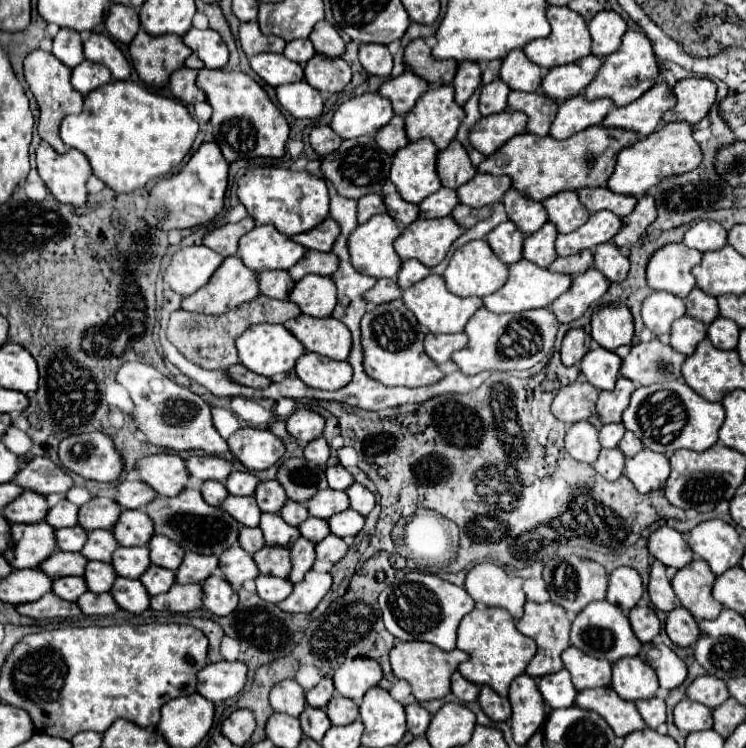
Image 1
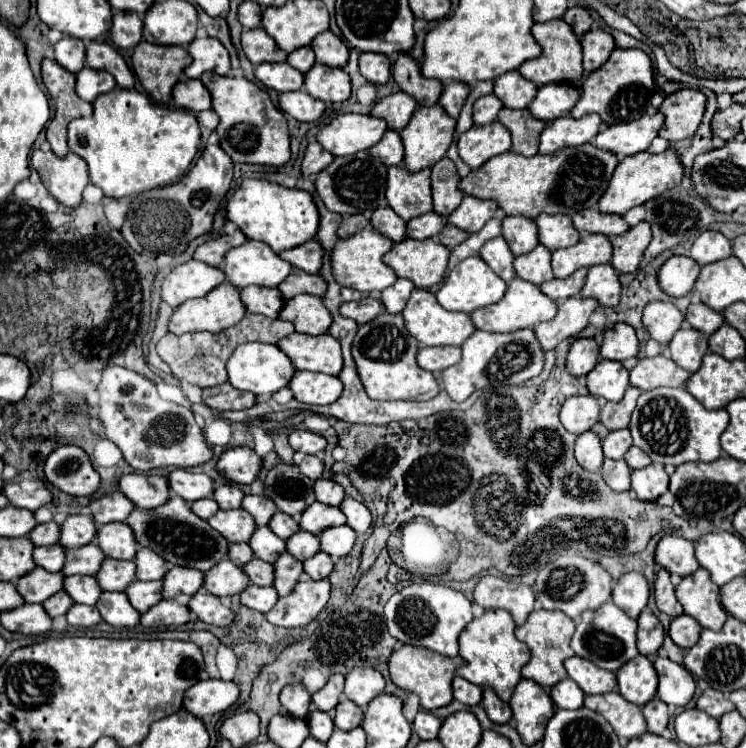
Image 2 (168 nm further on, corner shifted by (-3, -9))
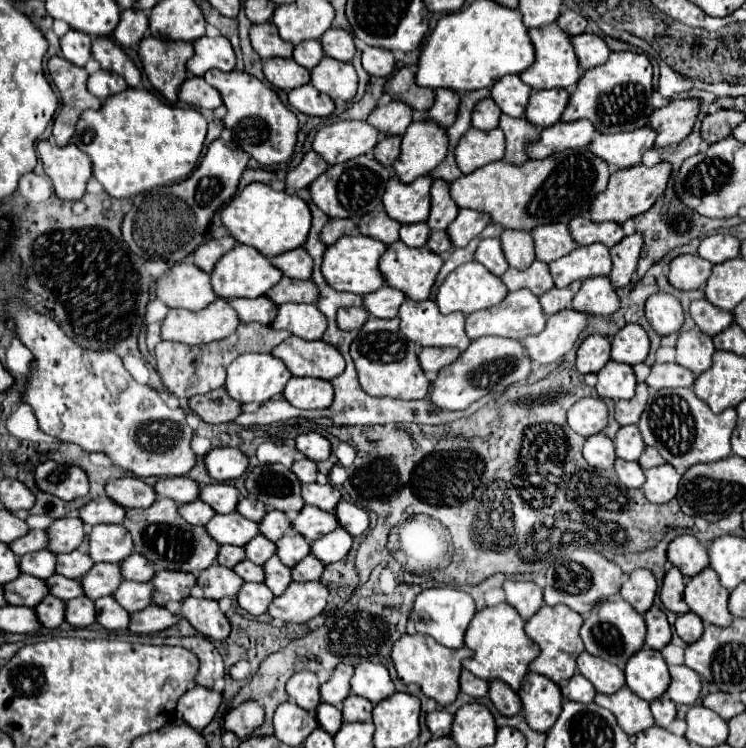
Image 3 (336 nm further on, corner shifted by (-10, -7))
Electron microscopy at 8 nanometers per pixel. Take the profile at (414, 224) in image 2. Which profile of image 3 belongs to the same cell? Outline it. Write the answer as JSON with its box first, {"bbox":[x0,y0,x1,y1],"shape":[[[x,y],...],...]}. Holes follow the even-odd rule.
{"bbox":[400,221,430,247],"shape":[[[426,221],[402,225],[402,229],[400,229],[400,239],[406,245],[410,245],[410,247],[422,247],[422,245],[426,245],[428,237],[430,237],[430,227],[426,225]]]}

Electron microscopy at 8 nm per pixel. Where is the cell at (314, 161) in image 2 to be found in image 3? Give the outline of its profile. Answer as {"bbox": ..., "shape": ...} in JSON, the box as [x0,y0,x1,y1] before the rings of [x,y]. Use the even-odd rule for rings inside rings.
{"bbox":[286,151,328,189],"shape":[[[308,151],[302,159],[302,163],[288,173],[286,185],[292,185],[294,189],[300,187],[308,187],[318,175],[322,175],[328,169],[328,163],[316,153],[316,151]]]}

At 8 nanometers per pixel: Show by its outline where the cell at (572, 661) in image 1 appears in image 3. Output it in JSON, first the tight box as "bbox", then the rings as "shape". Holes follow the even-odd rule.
{"bbox":[578,653,624,693],"shape":[[[590,653],[578,655],[578,671],[596,687],[598,693],[614,693],[624,687],[624,673],[616,665],[592,657]]]}

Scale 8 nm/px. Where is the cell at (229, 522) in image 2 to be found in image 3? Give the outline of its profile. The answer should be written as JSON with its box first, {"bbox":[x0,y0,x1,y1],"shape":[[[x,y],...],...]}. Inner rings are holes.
{"bbox":[206,513,258,545],"shape":[[[240,513],[214,515],[206,529],[220,545],[246,545],[254,535],[258,535],[258,523],[242,517]]]}

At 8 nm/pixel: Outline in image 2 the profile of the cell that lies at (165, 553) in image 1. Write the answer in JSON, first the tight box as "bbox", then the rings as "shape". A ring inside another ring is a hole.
{"bbox":[135,549,167,581],"shape":[[[139,549],[135,555],[135,577],[139,581],[155,581],[155,579],[163,579],[163,575],[167,573],[167,563],[151,549]]]}

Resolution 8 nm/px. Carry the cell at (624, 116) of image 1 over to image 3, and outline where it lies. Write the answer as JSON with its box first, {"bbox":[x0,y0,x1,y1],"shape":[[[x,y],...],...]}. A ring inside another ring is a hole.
{"bbox":[590,125,656,167],"shape":[[[646,125],[634,131],[622,131],[616,135],[596,135],[590,143],[590,151],[602,157],[614,167],[632,167],[642,161],[642,155],[654,145],[656,131]]]}

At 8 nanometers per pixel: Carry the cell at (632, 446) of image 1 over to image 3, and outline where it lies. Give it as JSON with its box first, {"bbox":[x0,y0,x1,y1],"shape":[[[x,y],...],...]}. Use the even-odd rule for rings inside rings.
{"bbox":[638,447,664,471],"shape":[[[646,447],[646,449],[644,449],[644,453],[640,455],[638,463],[640,463],[640,467],[646,471],[646,469],[652,469],[652,467],[662,465],[662,463],[664,463],[664,459],[660,457],[658,449],[654,449],[654,447]]]}

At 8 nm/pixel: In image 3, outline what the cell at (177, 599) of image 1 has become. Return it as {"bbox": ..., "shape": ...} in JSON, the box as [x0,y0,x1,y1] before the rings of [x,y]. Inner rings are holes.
{"bbox":[130,605,178,633],"shape":[[[148,605],[146,609],[132,613],[132,621],[130,621],[130,631],[132,633],[156,633],[162,629],[168,629],[172,625],[178,623],[178,615],[174,615],[172,611],[168,611],[166,607],[160,605]]]}

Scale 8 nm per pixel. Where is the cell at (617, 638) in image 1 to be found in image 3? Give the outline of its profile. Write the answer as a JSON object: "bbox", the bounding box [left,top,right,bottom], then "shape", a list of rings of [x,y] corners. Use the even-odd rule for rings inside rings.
{"bbox":[580,595,646,669],"shape":[[[614,595],[606,601],[602,601],[602,605],[596,605],[588,617],[584,619],[584,625],[580,629],[584,647],[590,655],[600,657],[620,669],[624,669],[626,661],[638,653],[644,645],[644,637],[646,637],[646,625],[640,613],[636,613],[626,601],[622,601],[622,597]]]}

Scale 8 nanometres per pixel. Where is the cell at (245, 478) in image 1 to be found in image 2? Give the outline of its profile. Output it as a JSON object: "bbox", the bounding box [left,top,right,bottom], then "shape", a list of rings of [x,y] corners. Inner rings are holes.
{"bbox":[213,483,245,509],"shape":[[[233,483],[221,485],[213,491],[213,499],[219,503],[219,509],[237,509],[237,507],[241,507],[243,497],[245,497],[245,493]]]}

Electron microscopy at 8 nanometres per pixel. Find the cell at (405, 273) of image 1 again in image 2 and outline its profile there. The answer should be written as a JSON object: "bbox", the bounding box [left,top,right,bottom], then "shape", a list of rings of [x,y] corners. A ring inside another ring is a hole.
{"bbox":[379,279,413,313],"shape":[[[397,279],[395,285],[381,291],[379,301],[383,303],[383,307],[389,313],[401,313],[409,295],[411,295],[411,291],[413,291],[413,283],[409,279]]]}

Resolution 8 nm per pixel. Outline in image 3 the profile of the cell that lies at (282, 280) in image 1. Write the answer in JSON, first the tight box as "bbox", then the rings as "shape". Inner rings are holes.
{"bbox":[230,297,278,325],"shape":[[[236,297],[234,301],[230,299],[230,305],[236,309],[240,321],[244,323],[258,321],[270,325],[270,321],[274,321],[274,317],[278,315],[278,305],[270,297]]]}

